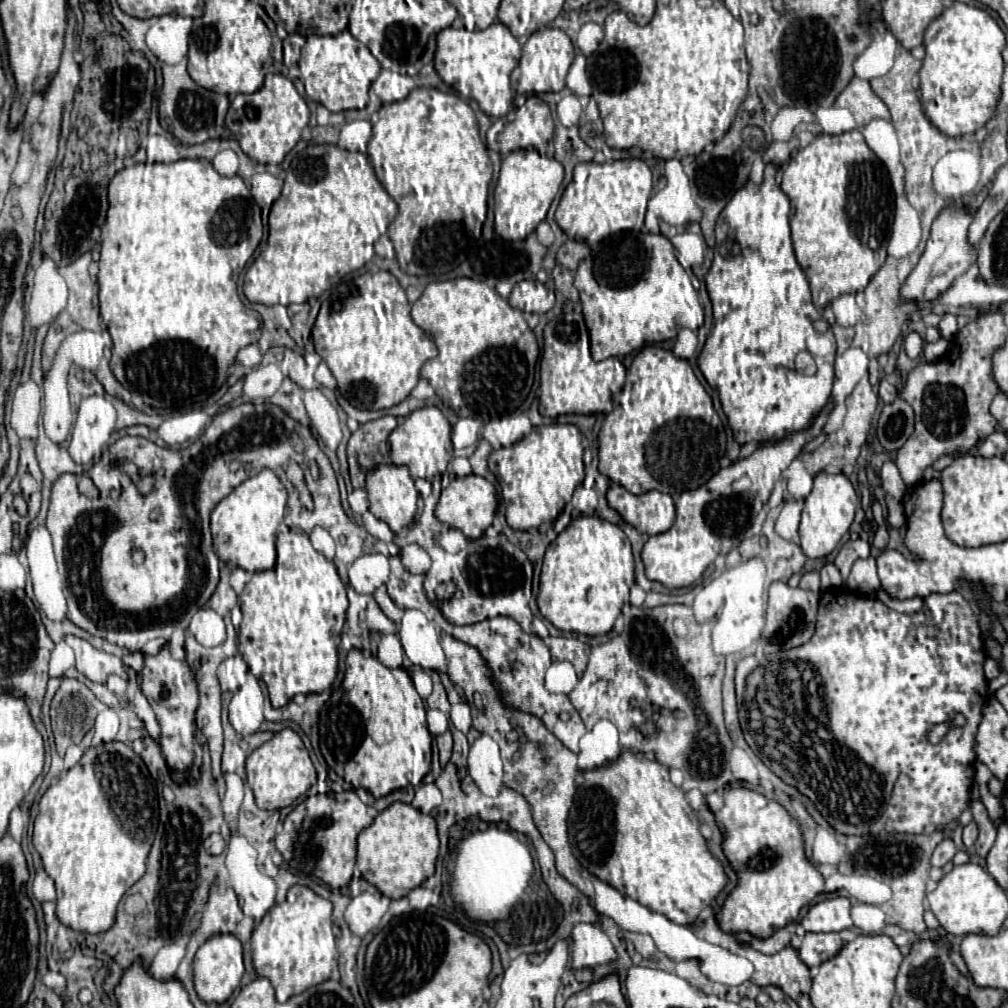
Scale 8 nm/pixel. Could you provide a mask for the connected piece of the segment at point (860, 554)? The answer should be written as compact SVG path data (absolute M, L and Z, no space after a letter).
M849 540L849 542L845 542L843 546L841 546L841 550L839 550L839 554L835 556L835 560L833 560L833 564L837 566L837 570L841 572L841 576L843 576L843 580L849 576L849 570L851 570L851 566L853 566L853 562L857 560L857 558L867 558L869 556L869 542L865 542L865 540Z

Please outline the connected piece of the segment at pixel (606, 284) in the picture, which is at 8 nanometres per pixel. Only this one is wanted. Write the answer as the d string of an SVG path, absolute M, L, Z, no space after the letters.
M619 232L605 238L601 244L591 248L591 254L579 264L575 272L575 286L581 294L583 316L589 338L591 356L601 362L609 356L625 356L649 344L657 344L675 338L679 330L697 330L703 324L703 306L697 290L691 284L689 274L675 258L673 244L661 234L649 232Z

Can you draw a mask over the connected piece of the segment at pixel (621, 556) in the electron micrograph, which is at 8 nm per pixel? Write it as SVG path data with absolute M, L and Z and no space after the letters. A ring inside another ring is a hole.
M579 516L547 546L537 606L559 630L603 636L611 632L633 582L635 566L625 532L599 516Z

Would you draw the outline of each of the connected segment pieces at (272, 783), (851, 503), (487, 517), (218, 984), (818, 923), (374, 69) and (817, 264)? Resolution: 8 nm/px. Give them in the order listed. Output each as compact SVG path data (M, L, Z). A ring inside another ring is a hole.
M285 728L277 732L269 742L261 744L247 756L247 784L255 794L255 802L263 810L279 810L291 806L301 794L305 794L315 782L317 772L309 758L309 752L297 732Z
M819 472L815 476L813 490L805 498L805 508L801 512L801 526L799 526L801 548L807 558L823 558L837 548L837 544L841 542L843 534L849 530L855 518L857 504L859 504L859 498L855 494L855 488L843 472L837 472L837 474Z
M469 474L469 476L463 476L463 478L451 480L451 484L441 492L441 498L439 498L437 508L435 508L435 516L445 526L457 528L467 538L475 540L475 538L483 536L483 532L491 526L491 522L495 518L495 510L497 510L497 490L495 490L495 486L489 480L485 480L483 476Z
M219 934L209 938L195 954L193 960L193 982L195 982L195 992L197 996L205 1002L217 1002L223 1004L227 1002L227 998L233 994L233 990L239 986L241 976L243 976L243 950L241 950L241 942L231 936L231 934Z
M827 898L809 908L807 916L801 920L801 926L807 932L841 932L853 926L849 908L849 898Z
M343 30L337 36L307 36L307 44L301 50L299 70L305 92L313 102L323 104L331 112L343 112L365 108L369 86L379 76L381 66L367 46L355 40L349 30Z
M859 130L843 132L837 136L821 134L809 146L799 148L783 170L781 190L791 200L793 248L797 262L809 282L815 308L823 310L837 296L863 290L887 258L887 240L891 236L895 214L895 192L891 188L889 174L881 160L865 144L863 134Z

